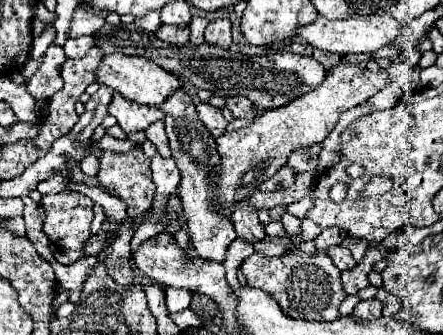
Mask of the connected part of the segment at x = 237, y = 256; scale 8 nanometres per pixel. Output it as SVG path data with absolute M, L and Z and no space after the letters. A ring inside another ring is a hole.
M236 238L228 247L223 266L226 270L226 281L233 290L241 288L237 278L237 266L239 268L242 261L254 252L254 246L240 238Z

